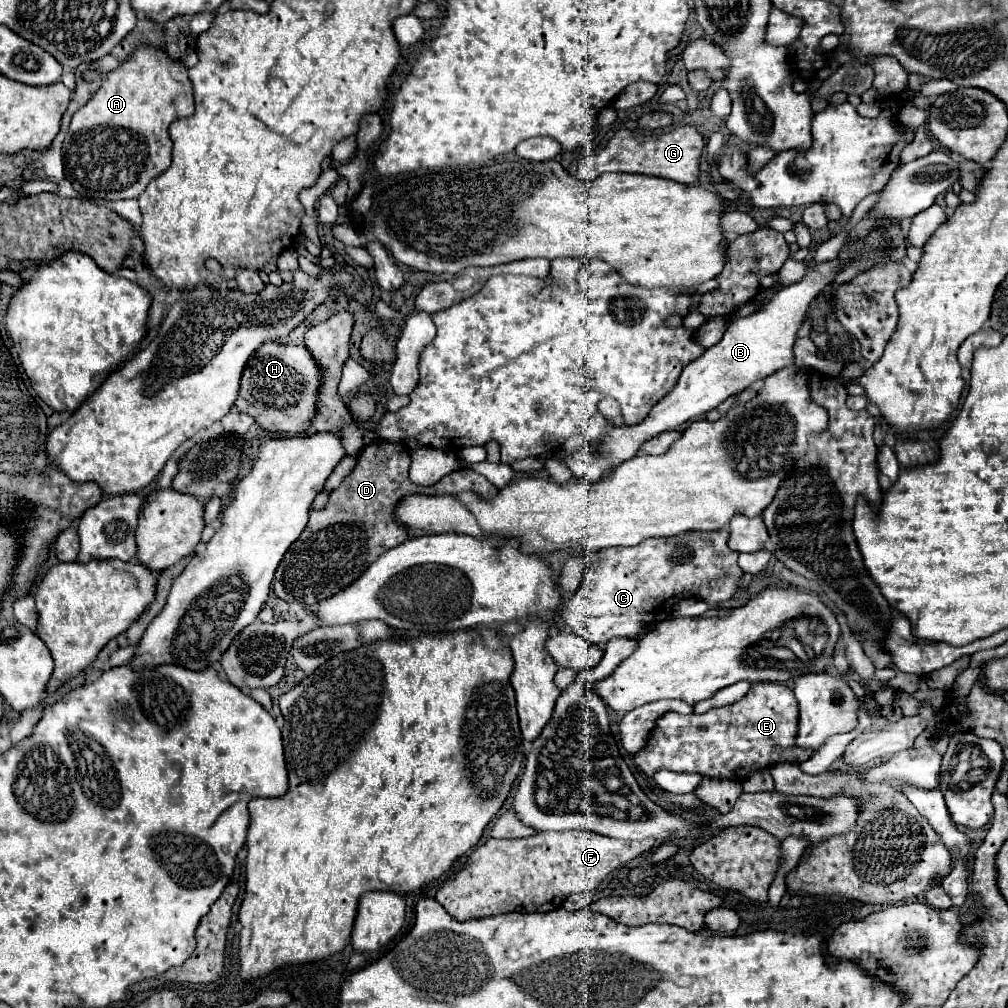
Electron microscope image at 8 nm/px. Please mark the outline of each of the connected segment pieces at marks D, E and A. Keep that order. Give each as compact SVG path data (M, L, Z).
M372 441L358 457L354 471L342 481L342 485L330 493L324 509L312 509L310 521L294 547L284 555L274 577L274 593L286 603L314 605L340 589L356 581L370 563L384 551L400 545L408 537L408 529L394 523L396 503L410 493L426 495L456 495L460 491L474 491L484 499L490 499L498 489L480 473L470 469L458 469L442 477L430 487L414 485L408 479L410 451L404 443Z
M754 683L748 695L734 705L710 709L702 715L666 713L658 719L648 745L636 753L634 761L648 777L652 777L658 769L670 769L742 783L758 769L784 761L802 763L810 759L812 751L794 747L796 735L798 701L792 689L780 683Z
M138 47L126 63L108 73L96 95L74 113L62 145L66 179L80 193L80 197L86 199L116 201L138 197L148 187L148 183L166 171L166 167L172 163L172 141L168 135L170 123L192 113L194 99L186 65L182 61L170 59L164 49Z

